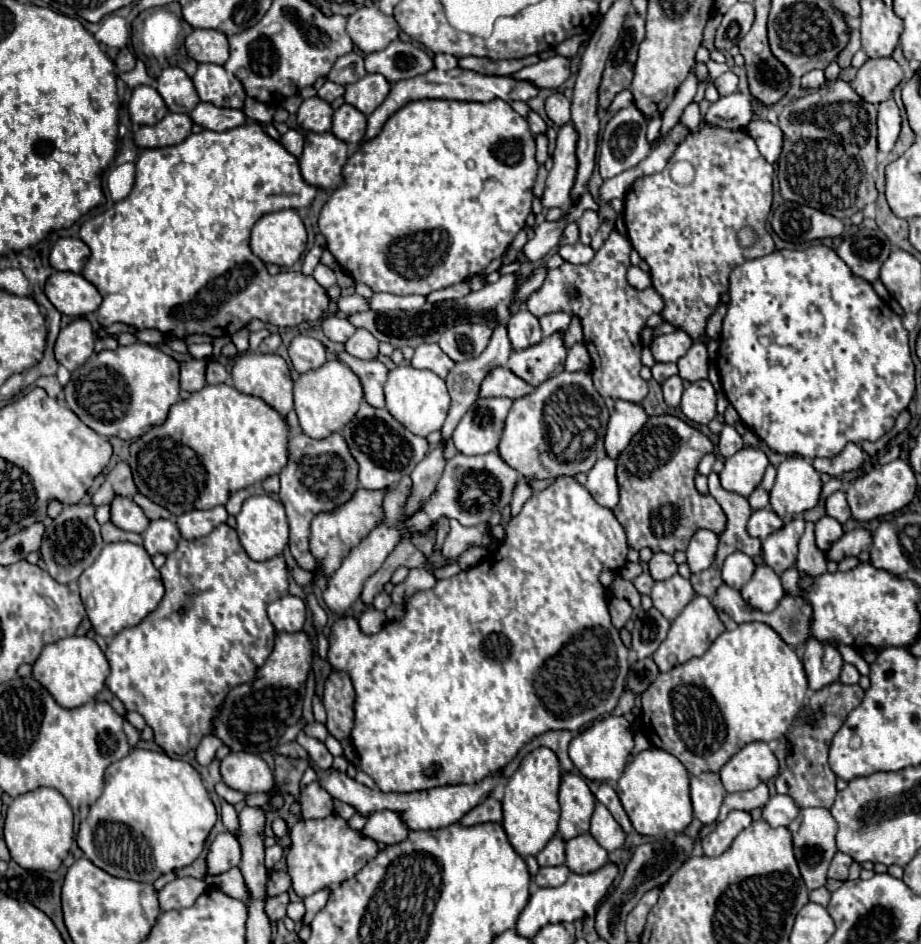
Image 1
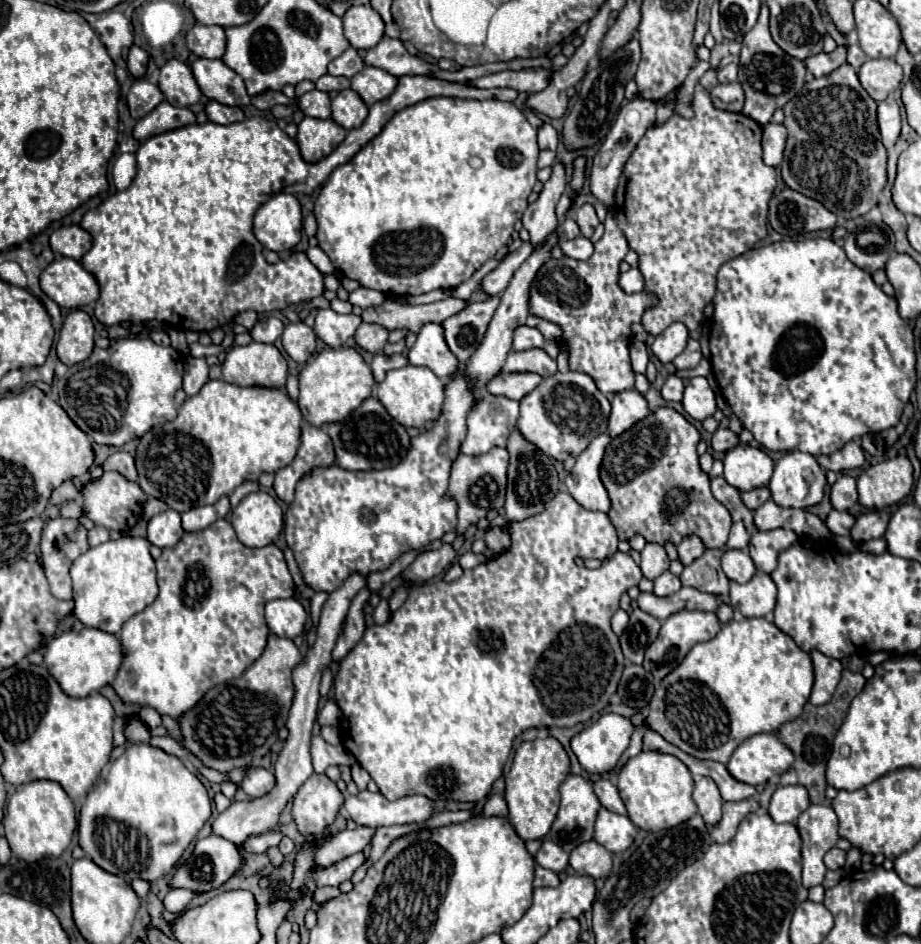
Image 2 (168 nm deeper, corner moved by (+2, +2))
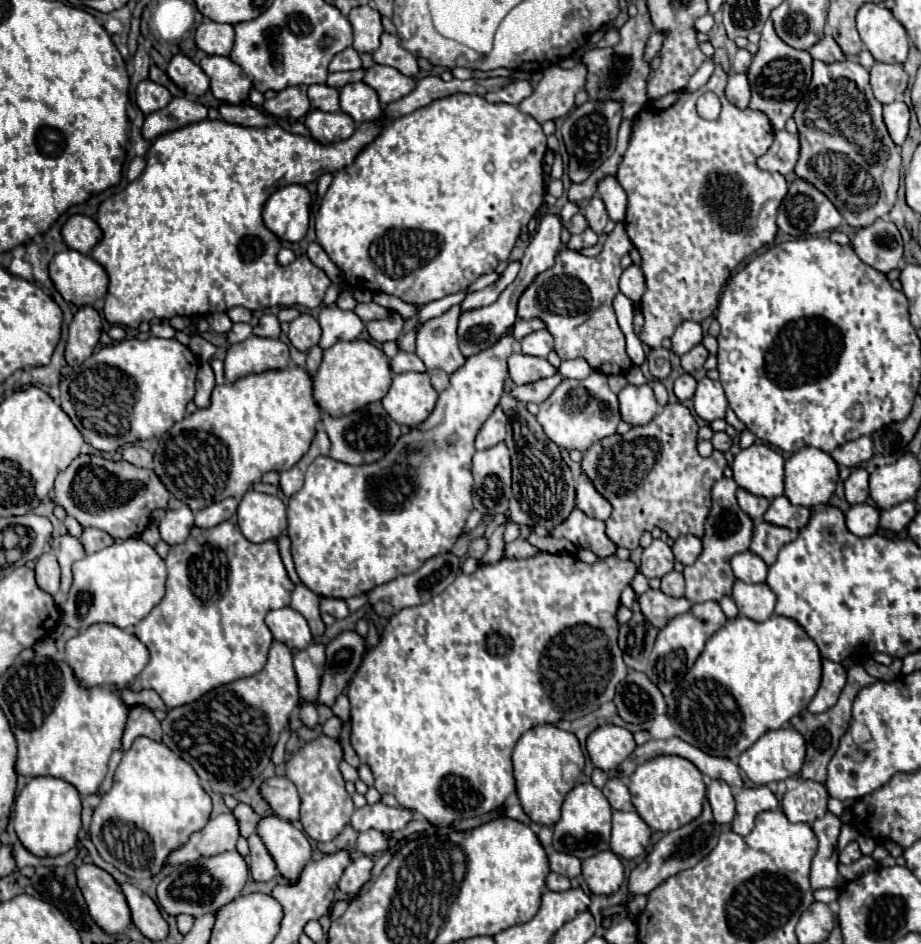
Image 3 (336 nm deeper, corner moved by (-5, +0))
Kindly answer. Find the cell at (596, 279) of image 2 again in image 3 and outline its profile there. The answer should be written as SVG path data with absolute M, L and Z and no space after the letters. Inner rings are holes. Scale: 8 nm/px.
M622 222L614 226L598 256L584 256L580 252L564 248L562 252L556 254L556 264L550 270L538 274L520 296L518 318L544 320L548 332L554 338L554 350L562 360L584 358L592 370L604 372L608 376L618 376L620 372L626 372L632 366L632 362L626 354L626 338L618 328L612 300L620 292L618 290L618 280L622 276L620 260L632 248L634 246ZM614 350L618 350L618 366L606 366Z

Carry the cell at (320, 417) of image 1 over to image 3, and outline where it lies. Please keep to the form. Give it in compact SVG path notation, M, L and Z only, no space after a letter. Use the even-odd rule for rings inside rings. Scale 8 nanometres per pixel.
M352 340L352 342L336 342L332 348L324 352L322 364L314 376L312 386L318 408L324 414L342 418L366 404L382 400L390 388L390 382L392 370L388 366L386 354L366 340Z

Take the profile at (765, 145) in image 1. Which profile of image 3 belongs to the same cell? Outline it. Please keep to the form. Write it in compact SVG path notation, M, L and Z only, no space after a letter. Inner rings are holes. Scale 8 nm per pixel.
M778 130L774 134L774 144L770 150L758 158L758 168L790 174L794 170L794 164L798 160L798 134L790 134L786 130Z

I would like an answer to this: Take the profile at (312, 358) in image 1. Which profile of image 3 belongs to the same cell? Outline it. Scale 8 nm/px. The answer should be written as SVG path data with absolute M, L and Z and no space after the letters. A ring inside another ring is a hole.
M302 314L300 318L290 322L288 338L292 346L300 352L308 352L310 348L314 348L320 342L320 336L322 336L320 324L310 314Z

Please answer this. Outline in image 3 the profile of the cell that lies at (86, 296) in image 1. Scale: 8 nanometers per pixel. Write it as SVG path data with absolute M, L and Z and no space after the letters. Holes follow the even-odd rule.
M66 250L52 258L50 278L60 296L76 306L90 306L102 300L108 290L106 270L76 250Z

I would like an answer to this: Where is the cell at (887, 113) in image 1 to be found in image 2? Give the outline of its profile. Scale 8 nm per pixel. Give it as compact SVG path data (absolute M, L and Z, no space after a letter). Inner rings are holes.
M893 98L879 102L879 130L885 148L895 146L901 132L901 114L899 114L899 104Z

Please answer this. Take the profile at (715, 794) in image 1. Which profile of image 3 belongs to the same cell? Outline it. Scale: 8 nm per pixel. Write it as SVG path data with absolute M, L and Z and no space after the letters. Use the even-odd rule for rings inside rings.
M710 780L708 788L706 788L706 796L708 802L712 806L714 812L714 820L718 824L730 824L734 818L734 794L732 788L726 786L726 782L718 782L718 780Z

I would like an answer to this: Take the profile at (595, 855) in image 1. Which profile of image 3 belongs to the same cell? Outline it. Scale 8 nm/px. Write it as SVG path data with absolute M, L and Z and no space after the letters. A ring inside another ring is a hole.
M604 850L582 860L582 876L590 892L612 894L624 882L624 866L614 852Z

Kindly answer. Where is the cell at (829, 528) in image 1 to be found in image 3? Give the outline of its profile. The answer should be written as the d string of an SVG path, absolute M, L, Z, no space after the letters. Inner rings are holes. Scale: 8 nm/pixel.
M858 504L858 506L850 506L850 510L846 512L846 528L864 538L870 534L878 532L878 508L870 506L870 504Z

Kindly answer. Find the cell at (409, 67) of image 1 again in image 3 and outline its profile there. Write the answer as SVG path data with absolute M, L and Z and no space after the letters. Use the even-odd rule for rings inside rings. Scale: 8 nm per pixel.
M386 32L380 38L380 48L372 56L374 56L376 64L392 66L392 68L400 70L402 74L406 74L410 78L416 78L416 74L420 70L420 66L416 62L416 56L412 56L408 50L402 48L400 38L392 36L392 34L386 34Z

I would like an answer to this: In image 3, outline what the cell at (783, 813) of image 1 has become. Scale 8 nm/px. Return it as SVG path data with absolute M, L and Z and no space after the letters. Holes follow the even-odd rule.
M802 780L798 788L784 794L782 812L790 822L812 824L816 818L826 814L826 800L828 800L828 792L822 784L812 780Z

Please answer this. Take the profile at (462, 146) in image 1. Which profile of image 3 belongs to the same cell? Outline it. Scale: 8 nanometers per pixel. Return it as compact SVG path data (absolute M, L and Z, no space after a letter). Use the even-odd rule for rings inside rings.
M452 94L432 104L414 110L402 118L396 118L384 126L380 136L368 144L354 160L352 166L336 172L328 192L322 198L322 206L315 215L315 232L317 242L324 248L328 258L342 270L344 280L358 290L370 292L386 292L398 296L404 302L412 304L428 304L442 296L454 294L466 286L470 286L478 276L494 272L500 262L510 260L510 252L520 236L520 228L526 226L536 208L542 202L542 158L546 146L546 136L542 126L528 114L522 114L516 106L510 104L492 104L476 94Z

